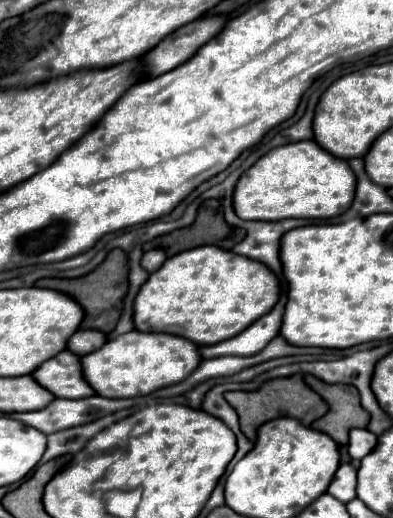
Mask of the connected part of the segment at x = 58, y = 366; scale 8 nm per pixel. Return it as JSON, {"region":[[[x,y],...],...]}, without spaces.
{"region":[[[71,350],[59,352],[55,358],[47,360],[33,374],[39,384],[47,386],[55,394],[55,398],[87,398],[95,394],[95,390],[83,378],[81,358]]]}

